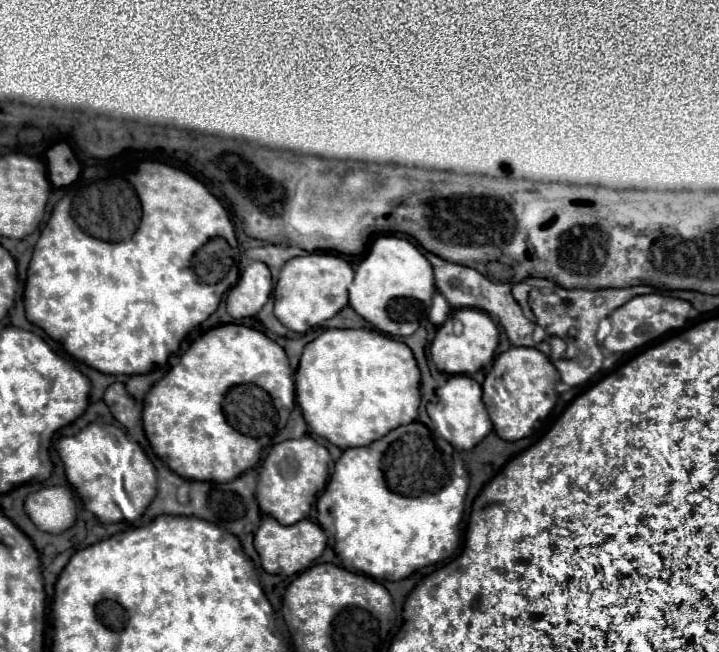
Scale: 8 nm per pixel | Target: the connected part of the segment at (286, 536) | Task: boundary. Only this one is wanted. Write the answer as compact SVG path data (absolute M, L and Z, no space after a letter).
M265 517L261 527L255 533L255 551L261 557L263 569L267 573L277 573L277 575L295 575L295 573L305 571L307 567L313 565L317 557L321 557L325 545L327 545L325 531L309 519L303 519L295 525L285 527L277 523L273 517Z

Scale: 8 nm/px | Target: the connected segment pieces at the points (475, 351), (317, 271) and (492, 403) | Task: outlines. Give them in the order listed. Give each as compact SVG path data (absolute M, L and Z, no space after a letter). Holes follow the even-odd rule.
M455 309L451 317L437 329L437 335L431 343L431 359L437 365L439 371L449 375L473 375L479 369L485 369L493 363L493 355L497 349L499 331L497 325L491 321L491 317L479 309ZM453 319L459 319L463 323L461 335L453 333Z
M309 253L305 257L289 259L279 273L273 291L275 317L291 331L305 333L311 327L337 315L349 301L349 285L353 283L353 269L347 261L329 253Z
M511 347L495 359L483 383L483 403L495 433L505 441L517 441L533 431L533 423L545 419L557 401L557 369L547 355L533 347Z

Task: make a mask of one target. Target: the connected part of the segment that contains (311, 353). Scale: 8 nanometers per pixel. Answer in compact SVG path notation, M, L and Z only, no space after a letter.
M327 329L327 331L323 331L315 341L311 341L311 343L305 345L303 355L301 355L301 361L299 361L299 369L295 373L294 382L296 401L299 407L301 407L301 411L303 411L305 423L309 425L311 433L327 439L329 443L337 445L339 449L363 447L367 443L373 443L375 439L381 439L383 435L387 435L395 427L413 423L417 419L417 413L419 413L419 403L421 403L421 393L419 393L419 367L415 365L415 357L413 357L411 349L405 343L395 341L395 339L387 337L387 335L383 335L379 331L371 331L371 329Z

